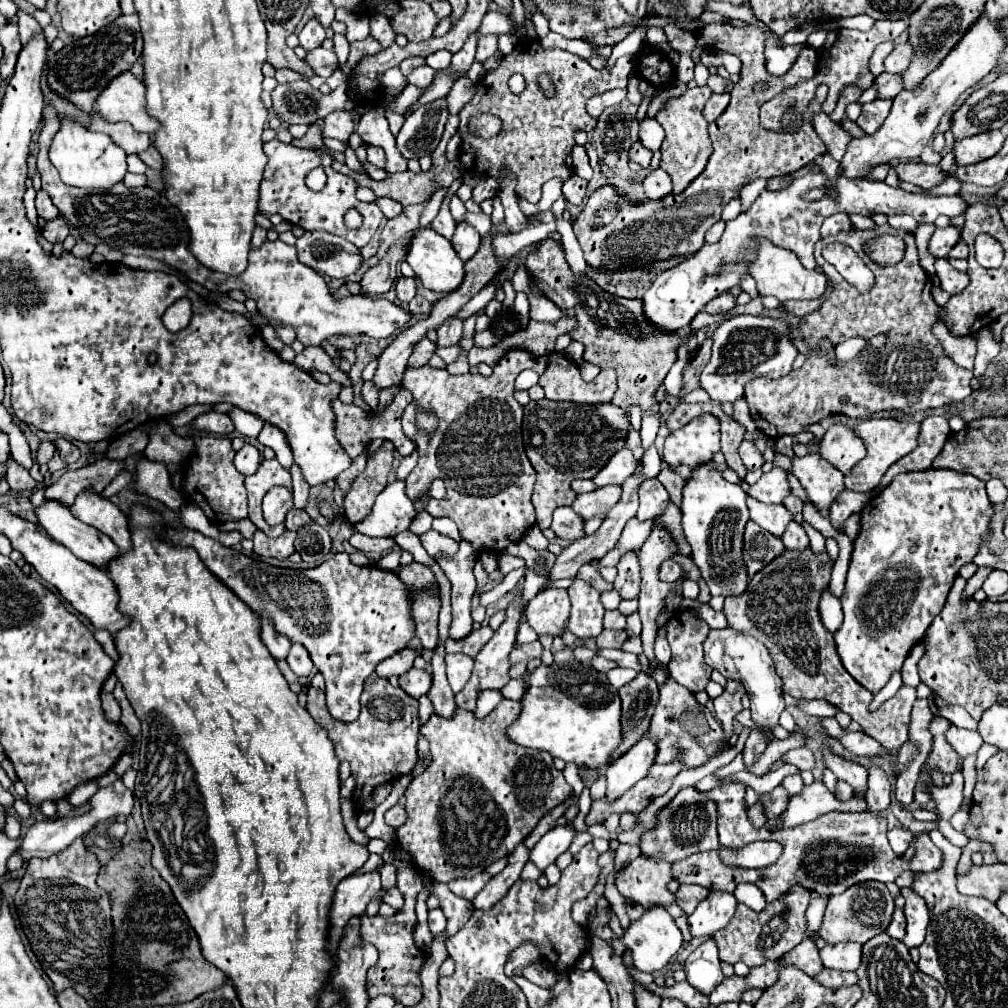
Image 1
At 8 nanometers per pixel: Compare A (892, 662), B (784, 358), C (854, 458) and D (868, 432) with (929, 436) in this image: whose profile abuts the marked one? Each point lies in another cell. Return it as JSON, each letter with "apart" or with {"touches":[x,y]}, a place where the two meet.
{"A":{"touches":[905,472]},"B":"apart","C":"apart","D":{"touches":[902,457]}}

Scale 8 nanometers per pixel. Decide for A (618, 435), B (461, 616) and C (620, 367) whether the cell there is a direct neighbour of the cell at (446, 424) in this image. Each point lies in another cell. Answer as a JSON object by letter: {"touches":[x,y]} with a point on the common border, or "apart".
{"A":{"touches":[532,467]},"B":{"touches":[471,544]},"C":{"touches":[530,350]}}

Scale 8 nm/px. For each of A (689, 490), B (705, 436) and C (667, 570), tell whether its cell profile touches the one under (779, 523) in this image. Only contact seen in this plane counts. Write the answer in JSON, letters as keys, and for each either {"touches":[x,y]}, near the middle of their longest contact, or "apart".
{"A":{"touches":[747,507]},"B":"apart","C":"apart"}

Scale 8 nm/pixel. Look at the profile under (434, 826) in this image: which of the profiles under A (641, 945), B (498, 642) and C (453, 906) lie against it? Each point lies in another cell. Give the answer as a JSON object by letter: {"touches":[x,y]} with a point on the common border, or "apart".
{"A":"apart","B":{"touches":[464,708]},"C":{"touches":[439,881]}}

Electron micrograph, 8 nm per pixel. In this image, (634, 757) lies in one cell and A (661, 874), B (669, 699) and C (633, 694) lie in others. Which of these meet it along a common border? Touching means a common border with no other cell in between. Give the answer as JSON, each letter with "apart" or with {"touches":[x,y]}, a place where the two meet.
{"A":"apart","B":{"touches":[654,746]},"C":{"touches":[628,748]}}

